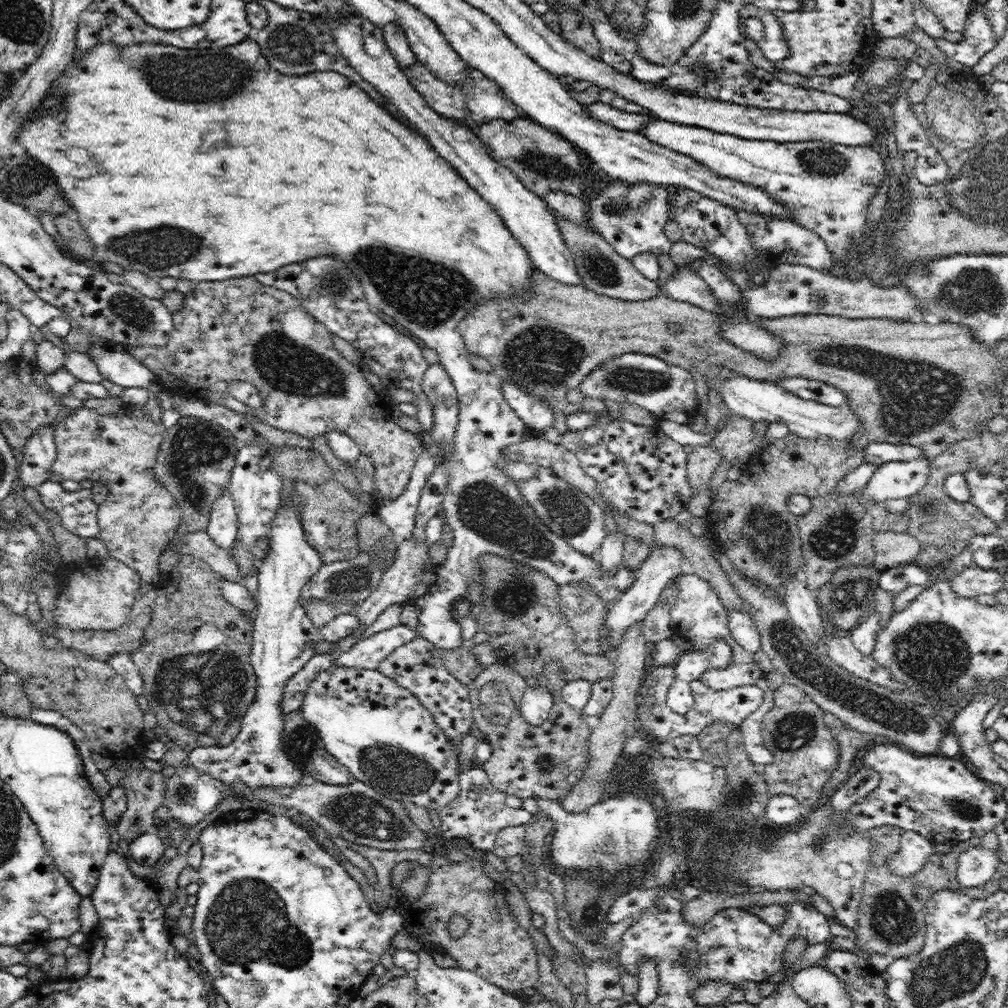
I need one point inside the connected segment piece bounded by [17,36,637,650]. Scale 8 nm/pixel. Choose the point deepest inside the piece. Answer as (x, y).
(302, 166)

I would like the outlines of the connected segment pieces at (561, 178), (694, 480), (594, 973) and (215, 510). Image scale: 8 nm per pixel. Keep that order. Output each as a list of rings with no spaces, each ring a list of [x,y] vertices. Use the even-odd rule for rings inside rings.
[[[526,116],[514,120],[494,119],[476,126],[488,154],[502,166],[508,167],[528,190],[542,198],[549,190],[562,190],[580,196],[586,174],[580,163],[580,150],[561,134],[553,133]]]
[[[713,443],[707,448],[694,447],[694,451],[687,456],[686,478],[692,494],[700,492],[710,483],[714,470],[721,463],[722,455],[716,452]]]
[[[611,960],[592,962],[585,968],[587,976],[588,1001],[592,1004],[601,1003],[604,998],[620,999],[625,994],[619,970]]]
[[[229,487],[215,501],[205,531],[214,544],[222,548],[230,548],[235,543],[239,524]]]

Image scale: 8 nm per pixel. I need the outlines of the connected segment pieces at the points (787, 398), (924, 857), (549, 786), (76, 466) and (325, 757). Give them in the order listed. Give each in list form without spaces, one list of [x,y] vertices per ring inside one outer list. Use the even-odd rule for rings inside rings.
[[[730,378],[722,383],[715,381],[713,390],[717,390],[724,403],[728,407],[730,414],[753,420],[753,422],[781,422],[785,424],[790,432],[804,440],[832,439],[832,441],[842,441],[852,439],[860,419],[848,405],[835,407],[825,405],[820,401],[806,400],[796,394],[792,394],[782,386],[770,381],[760,381],[750,378]]]
[[[912,830],[902,832],[899,844],[900,849],[889,859],[889,870],[896,875],[920,872],[935,853],[932,842]]]
[[[498,662],[485,669],[468,685],[469,699],[473,706],[475,732],[483,735],[492,747],[492,754],[481,769],[488,775],[493,786],[508,795],[519,799],[546,798],[547,800],[562,800],[580,778],[584,778],[584,769],[588,766],[588,739],[591,728],[585,721],[582,710],[572,708],[560,696],[561,688],[567,683],[563,672],[557,664],[547,664],[544,681],[553,693],[553,707],[548,720],[540,726],[530,726],[521,715],[519,706],[523,692],[528,687],[524,677],[508,666]],[[491,680],[506,683],[511,697],[515,702],[515,712],[510,722],[505,725],[494,725],[484,715],[479,705],[479,690]]]
[[[156,391],[149,393],[148,400],[143,406],[124,403],[116,414],[99,415],[94,409],[82,407],[70,415],[63,415],[54,424],[57,455],[48,472],[48,480],[59,483],[66,479],[89,485],[98,481],[106,482],[109,492],[97,510],[97,538],[106,544],[109,554],[114,559],[132,567],[138,571],[142,580],[155,585],[164,577],[157,562],[164,550],[170,546],[181,521],[179,504],[170,491],[155,478],[152,470],[166,432],[162,425],[162,414],[160,391]]]
[[[298,709],[288,713],[284,718],[284,732],[282,736],[282,749],[290,755],[292,763],[298,765],[306,777],[310,780],[320,781],[333,785],[346,786],[348,783],[355,782],[353,774],[347,766],[341,765],[333,754],[330,754],[325,747],[320,732],[316,726],[307,721],[302,715],[302,710]]]

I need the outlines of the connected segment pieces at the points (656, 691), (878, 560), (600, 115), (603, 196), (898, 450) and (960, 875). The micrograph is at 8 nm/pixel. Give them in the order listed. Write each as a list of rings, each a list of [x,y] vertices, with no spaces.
[[[650,666],[649,672],[651,675],[643,679],[636,696],[638,702],[637,719],[639,725],[642,725],[655,741],[674,740],[683,734],[697,736],[706,726],[716,722],[730,722],[738,727],[744,718],[748,718],[752,712],[756,712],[764,704],[764,691],[756,685],[716,690],[702,684],[698,678],[689,684],[694,697],[692,710],[684,715],[676,714],[665,703],[668,689],[675,680],[675,667]]]
[[[880,531],[871,536],[875,550],[873,566],[878,571],[912,563],[919,553],[919,541],[906,532]]]
[[[596,102],[585,106],[588,114],[608,125],[618,128],[620,130],[629,130],[634,132],[641,132],[643,126],[649,121],[650,114],[636,114],[617,109],[609,105],[604,105],[602,102]]]
[[[620,180],[604,184],[596,198],[587,205],[588,221],[620,256],[628,260],[646,251],[655,255],[668,253],[673,242],[665,233],[671,209],[665,187],[645,182],[628,184]]]
[[[872,442],[864,449],[866,464],[883,465],[887,462],[902,462],[926,458],[922,448],[912,444],[890,444],[890,442]]]
[[[972,846],[962,852],[957,861],[957,879],[966,888],[986,884],[1001,863],[996,850],[988,850],[980,846]]]

